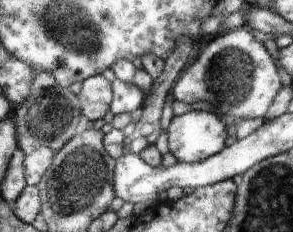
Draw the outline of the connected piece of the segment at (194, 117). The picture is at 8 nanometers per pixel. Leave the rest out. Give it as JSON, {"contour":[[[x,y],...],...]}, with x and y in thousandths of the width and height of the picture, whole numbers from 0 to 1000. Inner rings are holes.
{"contour":[[[652,478],[590,500],[567,556],[577,651],[608,698],[696,698],[771,634],[778,560],[765,509],[696,500],[696,478]]]}

